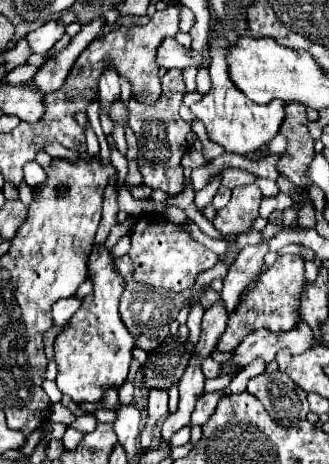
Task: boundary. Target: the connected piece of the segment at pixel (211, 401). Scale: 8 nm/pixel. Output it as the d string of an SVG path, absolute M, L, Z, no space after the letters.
M221 391L203 395L203 397L197 401L197 405L195 405L195 411L193 411L193 415L191 415L191 423L189 423L189 427L207 423L207 419L209 419L209 417L213 415L213 411L215 411L219 399L221 399Z

